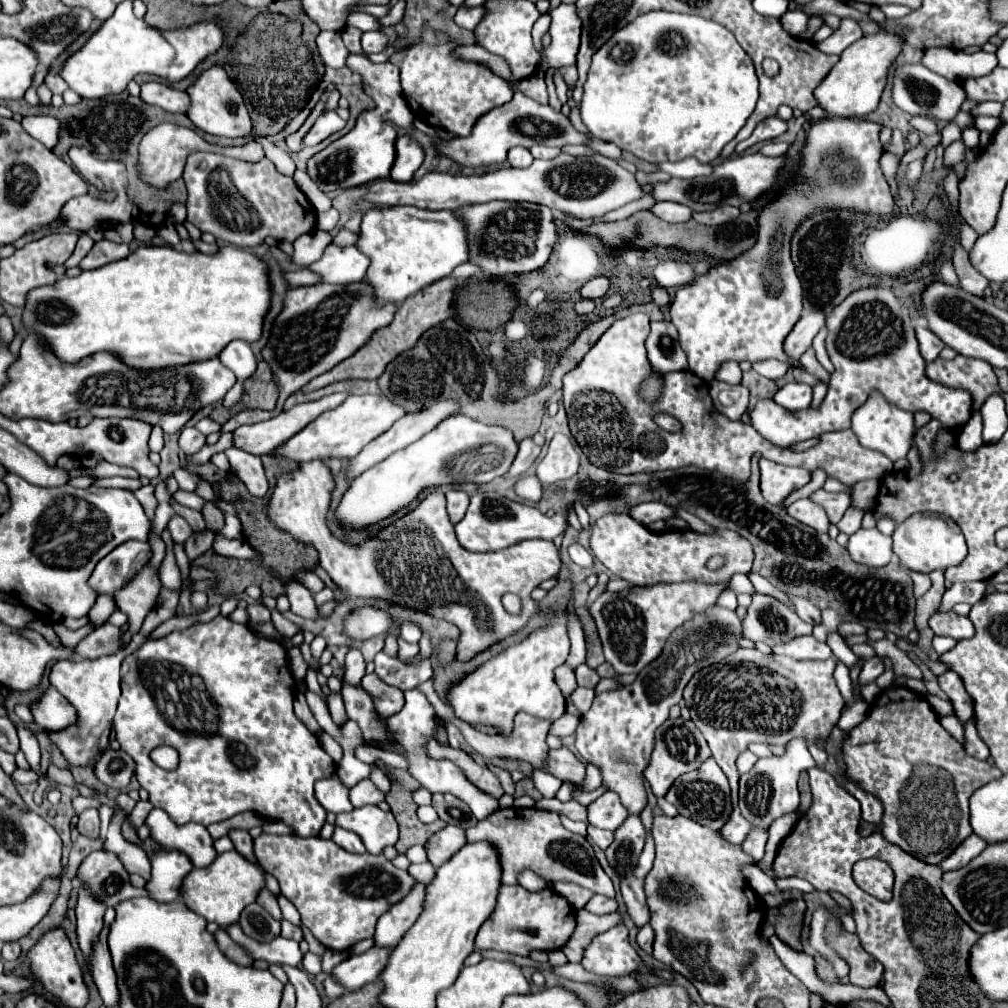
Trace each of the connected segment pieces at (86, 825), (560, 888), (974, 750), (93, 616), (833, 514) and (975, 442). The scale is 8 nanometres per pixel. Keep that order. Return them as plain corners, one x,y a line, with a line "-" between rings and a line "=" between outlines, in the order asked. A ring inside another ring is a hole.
86,809
80,813
80,821
78,821
78,831
82,835
88,837
98,837
100,831
100,817
98,817
98,809
=
554,883
552,889
562,895
570,907
574,905
574,909
582,909
586,905
586,901
592,897
592,893
588,893
588,889
580,889
578,885
570,885
570,883
=
974,717
966,721
964,729
966,729
966,745
964,745
964,747
966,747
966,753
970,753
970,755
976,757
976,759
988,759
990,751
988,751
988,745
980,739
980,735
978,735
978,731
976,731
976,721
974,721
=
106,595
106,597
98,597
96,599
96,603
92,605
88,617
90,617
90,621
100,625
100,623
104,623
112,615
112,611
114,611
114,599
110,595
=
818,489
818,491
812,493
812,499
814,499
814,503
818,503
818,505
822,503
824,511
826,511
826,515
828,515
828,519
830,519
832,523
838,523
838,521
842,519
844,511
846,511
848,505
850,505
850,495
848,495
848,491
826,493
824,489
=
975,412
970,420
964,425
957,437
957,444
964,451
976,450
983,444
982,440
982,417
980,412

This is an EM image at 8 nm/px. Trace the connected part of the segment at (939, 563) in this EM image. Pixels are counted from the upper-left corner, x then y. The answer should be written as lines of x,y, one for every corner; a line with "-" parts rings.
916,513
912,517
908,517
904,523
900,523
894,533
892,533
892,541
894,541
894,553
900,559
900,565
906,567
908,571
918,571
918,573
930,573
934,569
946,569
952,565
960,565
966,557
966,541
962,537
962,531
958,529
958,525
952,525
938,515
930,515
930,513

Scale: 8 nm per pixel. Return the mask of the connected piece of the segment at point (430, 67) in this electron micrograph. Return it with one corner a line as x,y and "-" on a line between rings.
424,27
420,41
396,51
390,57
390,63
400,69
402,91
418,119
424,119
432,127
444,127
460,137
466,137
484,113
508,103
514,91
488,67
456,59
452,55
454,49
456,43
448,35
438,29

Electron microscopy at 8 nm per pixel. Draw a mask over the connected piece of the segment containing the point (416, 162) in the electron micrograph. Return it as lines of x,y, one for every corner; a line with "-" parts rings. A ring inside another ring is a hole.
404,135
396,141
396,163
392,167
390,177
402,183
412,181
412,175
422,165
422,161
424,161
422,145
416,139
412,139
410,135

